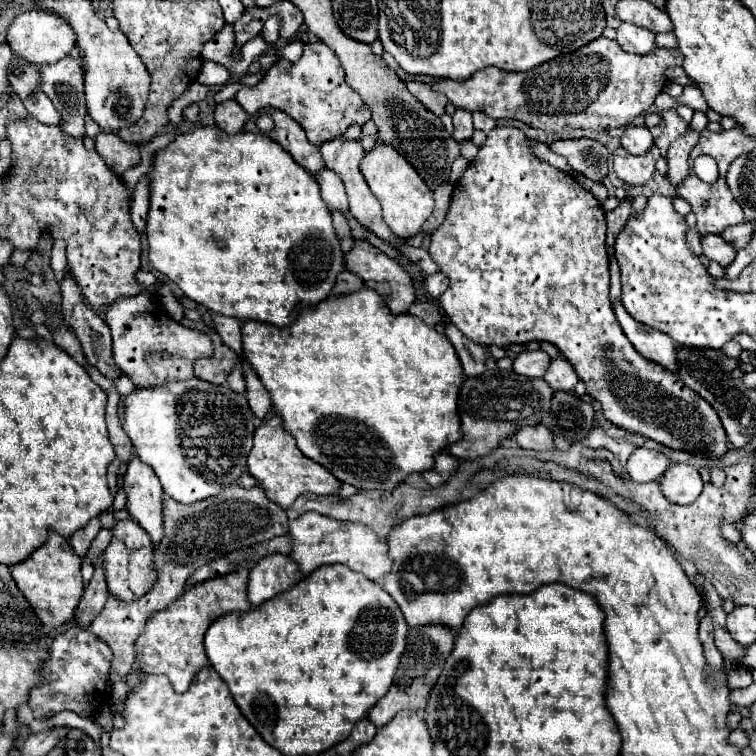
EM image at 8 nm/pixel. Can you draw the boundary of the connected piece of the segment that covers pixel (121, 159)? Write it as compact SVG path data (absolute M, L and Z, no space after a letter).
M101 132L97 136L95 150L117 176L121 176L125 170L141 162L141 148L135 144L123 142L117 134L111 134L111 132Z

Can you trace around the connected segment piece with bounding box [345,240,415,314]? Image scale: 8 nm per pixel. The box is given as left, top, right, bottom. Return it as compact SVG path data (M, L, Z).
M357 240L355 248L345 256L345 260L347 260L347 270L357 274L359 278L363 278L365 286L375 290L387 302L391 314L405 314L409 310L409 306L415 302L415 288L413 288L411 276L403 270L403 266L397 260L391 260L379 248L371 246L365 240Z

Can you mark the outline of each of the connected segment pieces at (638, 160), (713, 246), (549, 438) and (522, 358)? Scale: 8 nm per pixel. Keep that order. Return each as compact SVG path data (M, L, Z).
M653 146L649 152L645 152L641 156L633 156L627 150L617 148L615 158L613 158L613 168L615 168L615 174L623 182L629 182L633 186L641 186L647 180L651 180L653 172L655 172L657 158L661 158L661 152L657 146Z
M715 234L703 236L703 252L709 260L721 264L723 268L727 268L737 254L737 250L731 244L727 244L721 236L715 236Z
M535 426L535 428L521 428L515 436L515 442L519 442L521 448L545 452L545 450L555 450L553 444L553 434L545 426Z
M525 350L515 358L513 370L523 374L523 376L531 376L531 378L543 378L547 368L551 364L551 356L543 350Z

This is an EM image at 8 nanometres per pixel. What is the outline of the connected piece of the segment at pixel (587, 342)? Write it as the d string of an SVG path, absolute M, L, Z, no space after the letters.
M505 126L505 128L491 130L487 134L487 142L481 146L477 158L469 164L469 168L465 170L461 180L455 184L451 208L449 208L443 224L431 234L431 248L429 248L433 260L439 264L441 272L451 282L449 290L439 298L439 304L443 306L445 314L467 338L481 342L481 344L497 344L501 348L507 348L509 344L525 344L531 340L545 340L545 342L555 344L559 348L559 352L563 354L563 358L569 360L569 364L575 368L577 376L585 382L587 394L593 400L601 402L603 416L613 426L623 428L633 434L639 434L639 436L645 436L645 438L649 438L657 444L663 444L667 448L673 448L673 450L683 450L683 452L709 456L709 458L721 458L729 450L729 440L727 440L725 428L723 428L717 412L711 408L709 402L705 402L699 394L695 394L691 388L687 388L677 374L665 370L663 366L655 364L653 360L643 358L631 346L631 342L623 334L623 330L613 314L613 306L611 306L611 298L609 298L609 258L607 258L607 248L605 248L605 212L603 212L601 204L571 174L553 168L551 164L539 160L533 152L529 152L529 146L531 146L531 140L519 128Z

